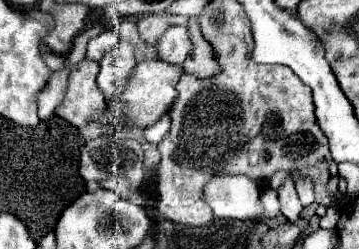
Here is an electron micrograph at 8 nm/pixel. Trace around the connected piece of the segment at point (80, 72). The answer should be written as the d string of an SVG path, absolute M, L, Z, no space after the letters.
M83 60L69 74L69 86L63 102L57 108L57 116L65 118L69 124L83 128L93 124L93 114L107 110L105 98L95 86L95 76L99 72L97 62Z

